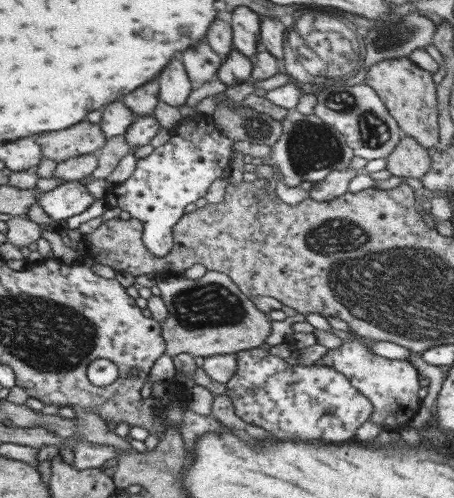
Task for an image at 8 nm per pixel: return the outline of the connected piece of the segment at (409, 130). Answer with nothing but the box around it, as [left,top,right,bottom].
[364,57,438,148]

